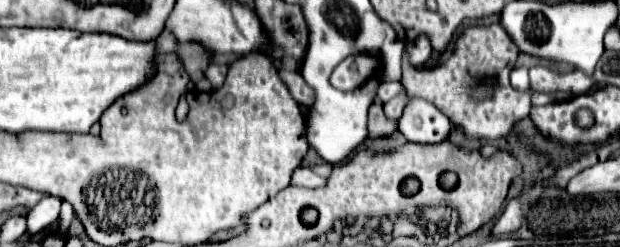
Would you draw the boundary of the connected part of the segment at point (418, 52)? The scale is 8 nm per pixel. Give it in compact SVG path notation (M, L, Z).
M418 35L414 41L405 40L404 44L412 67L424 67L424 63L432 57L432 45L428 35Z

